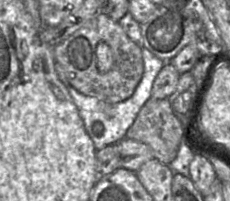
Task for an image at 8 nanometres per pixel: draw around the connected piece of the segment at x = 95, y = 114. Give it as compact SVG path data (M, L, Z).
M145 47L142 48L142 58L144 63L142 78L133 95L122 102L104 102L95 97L82 94L72 85L70 85L68 81L62 81L66 85L68 92L78 109L78 112L83 120L84 127L92 139L96 150L100 150L110 144L117 144L124 139L126 137L127 130L133 124L140 109L146 103L146 101L152 97L151 91L153 82L166 62L154 55Z

